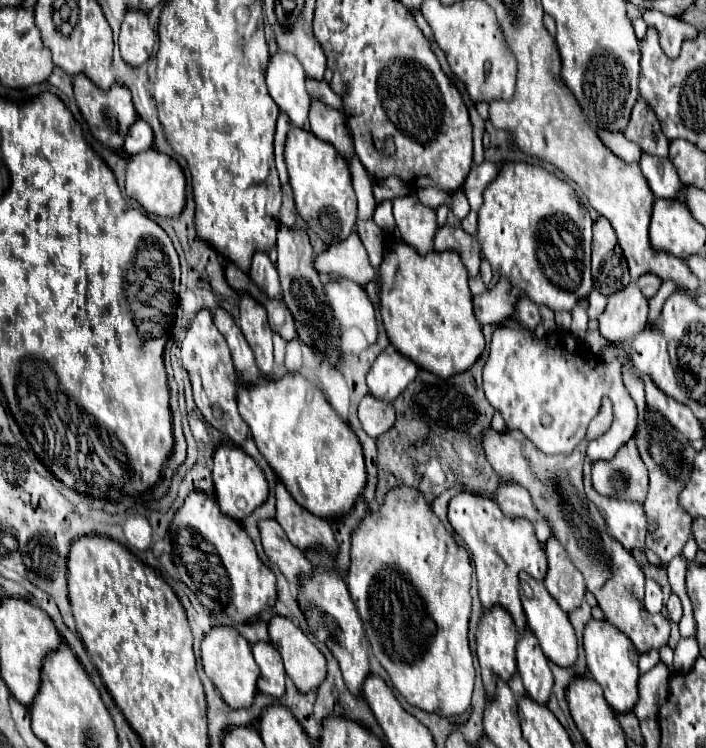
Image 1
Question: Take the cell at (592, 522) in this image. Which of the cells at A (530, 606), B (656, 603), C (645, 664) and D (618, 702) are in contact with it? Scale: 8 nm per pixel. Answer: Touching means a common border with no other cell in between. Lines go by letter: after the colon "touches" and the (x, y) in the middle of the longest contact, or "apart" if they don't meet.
A: apart
B: touches (649, 611)
C: touches (649, 650)
D: touches (623, 633)

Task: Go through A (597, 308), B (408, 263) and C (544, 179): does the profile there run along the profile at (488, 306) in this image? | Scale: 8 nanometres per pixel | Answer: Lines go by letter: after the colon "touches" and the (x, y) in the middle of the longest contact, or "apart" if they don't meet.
A: apart
B: touches (474, 314)
C: touches (511, 285)

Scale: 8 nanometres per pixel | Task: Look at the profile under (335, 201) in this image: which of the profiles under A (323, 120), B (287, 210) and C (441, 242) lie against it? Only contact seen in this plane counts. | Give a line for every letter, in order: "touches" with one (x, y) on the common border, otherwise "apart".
A: touches (330, 143)
B: touches (293, 197)
C: apart

